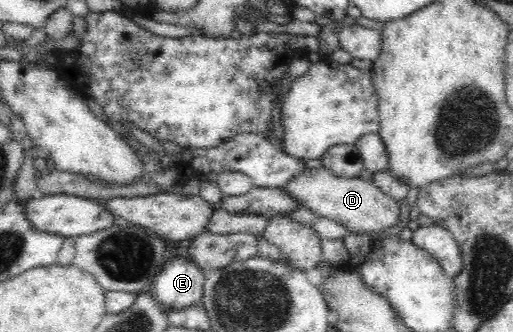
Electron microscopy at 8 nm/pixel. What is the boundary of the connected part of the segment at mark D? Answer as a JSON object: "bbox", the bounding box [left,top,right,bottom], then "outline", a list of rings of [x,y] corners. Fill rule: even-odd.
{"bbox":[281,167,401,235],"outline":[[[323,167],[305,169],[305,172],[295,176],[281,189],[293,197],[294,201],[298,201],[302,208],[312,210],[319,217],[333,219],[351,232],[376,235],[401,224],[397,201],[360,177],[335,176]]]}

